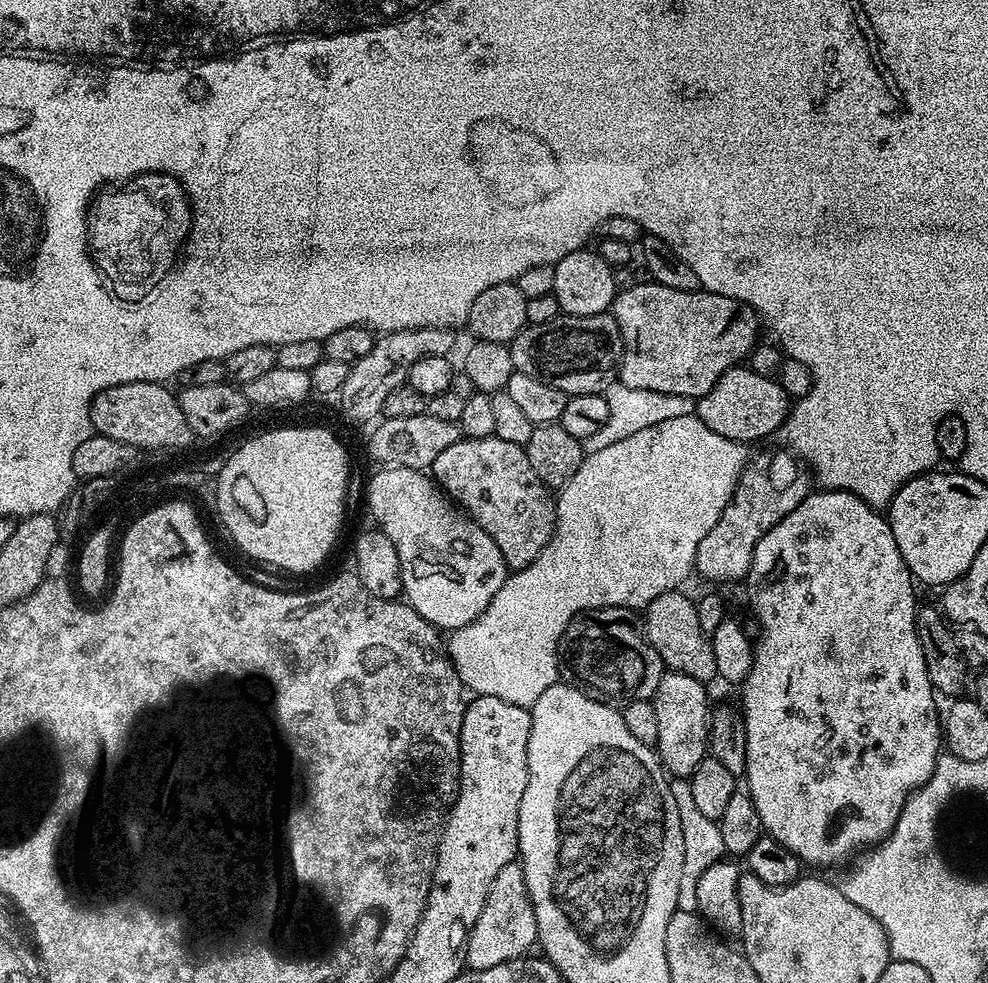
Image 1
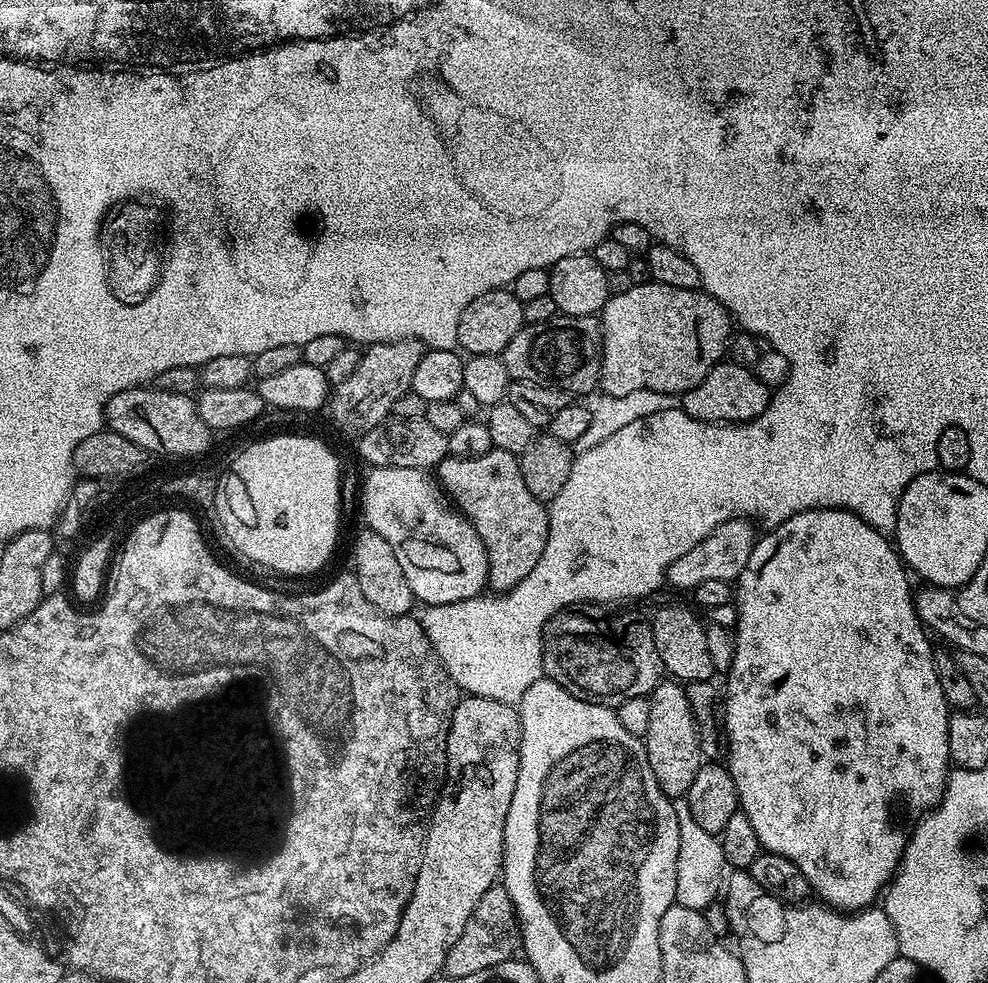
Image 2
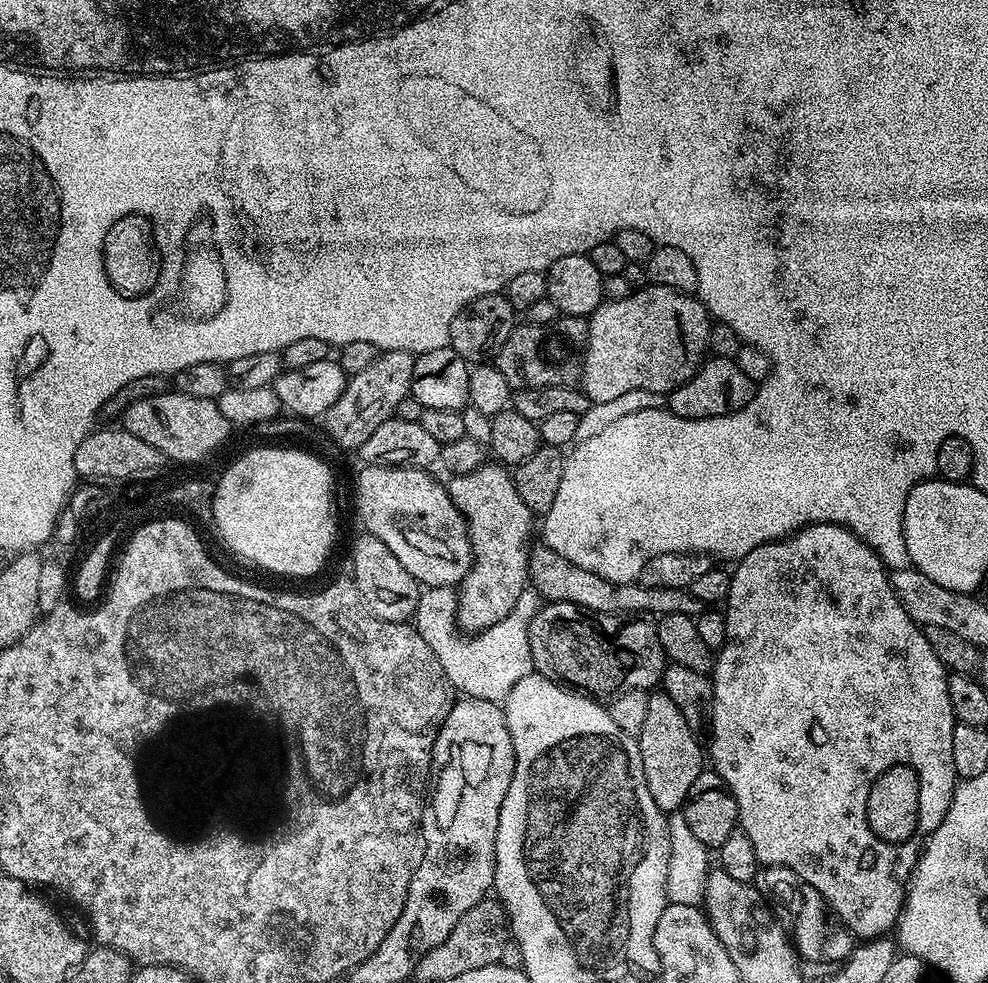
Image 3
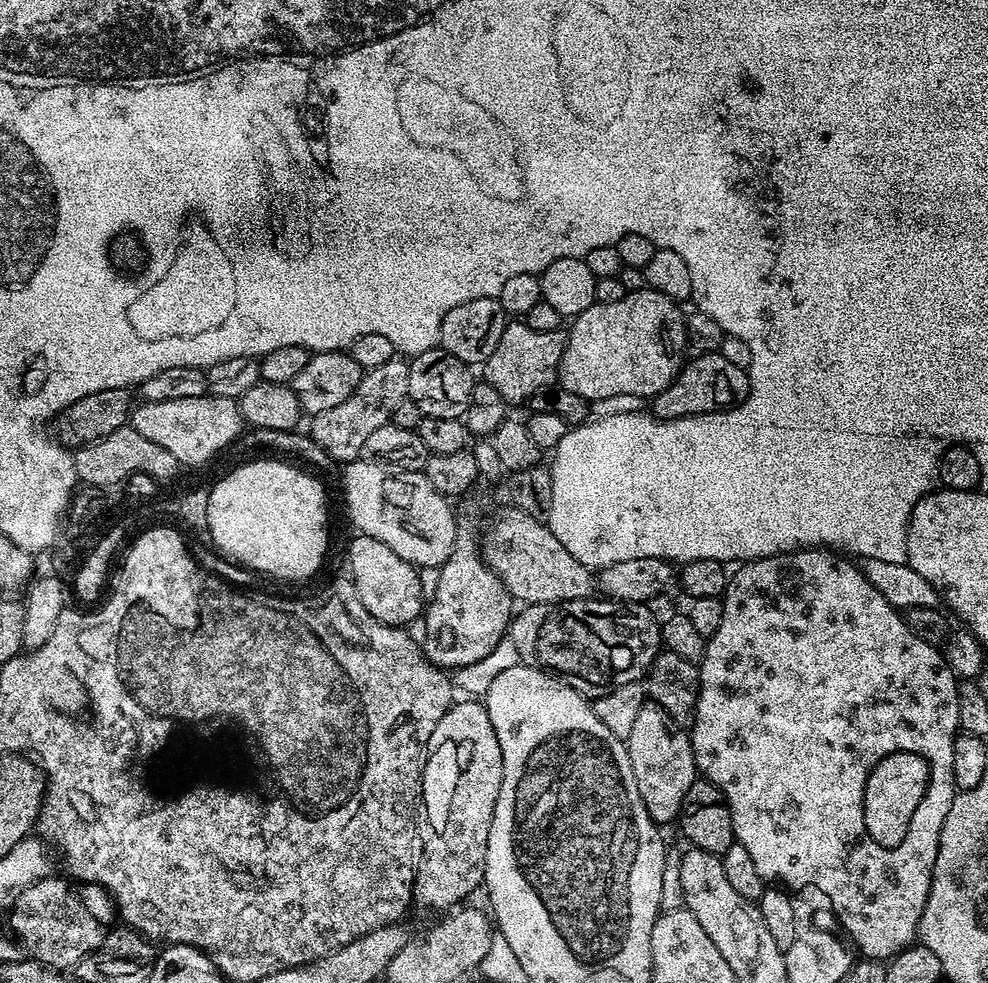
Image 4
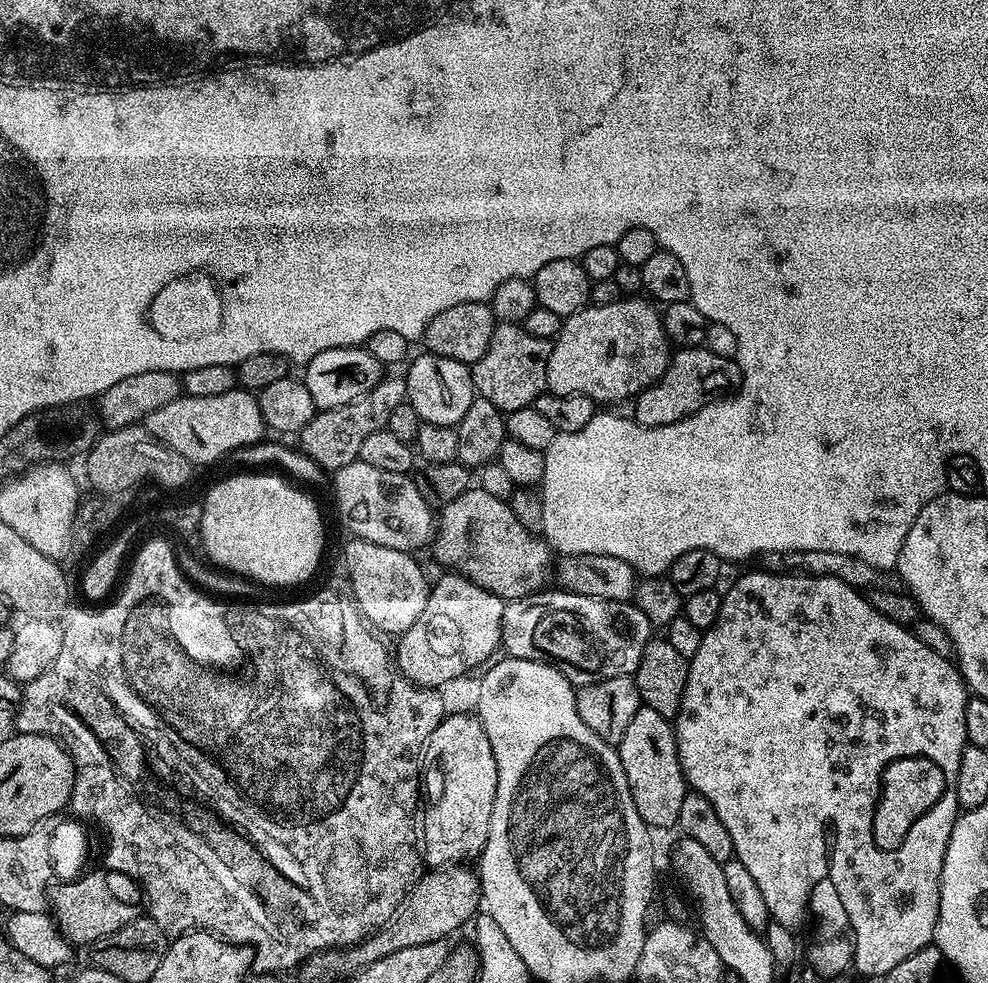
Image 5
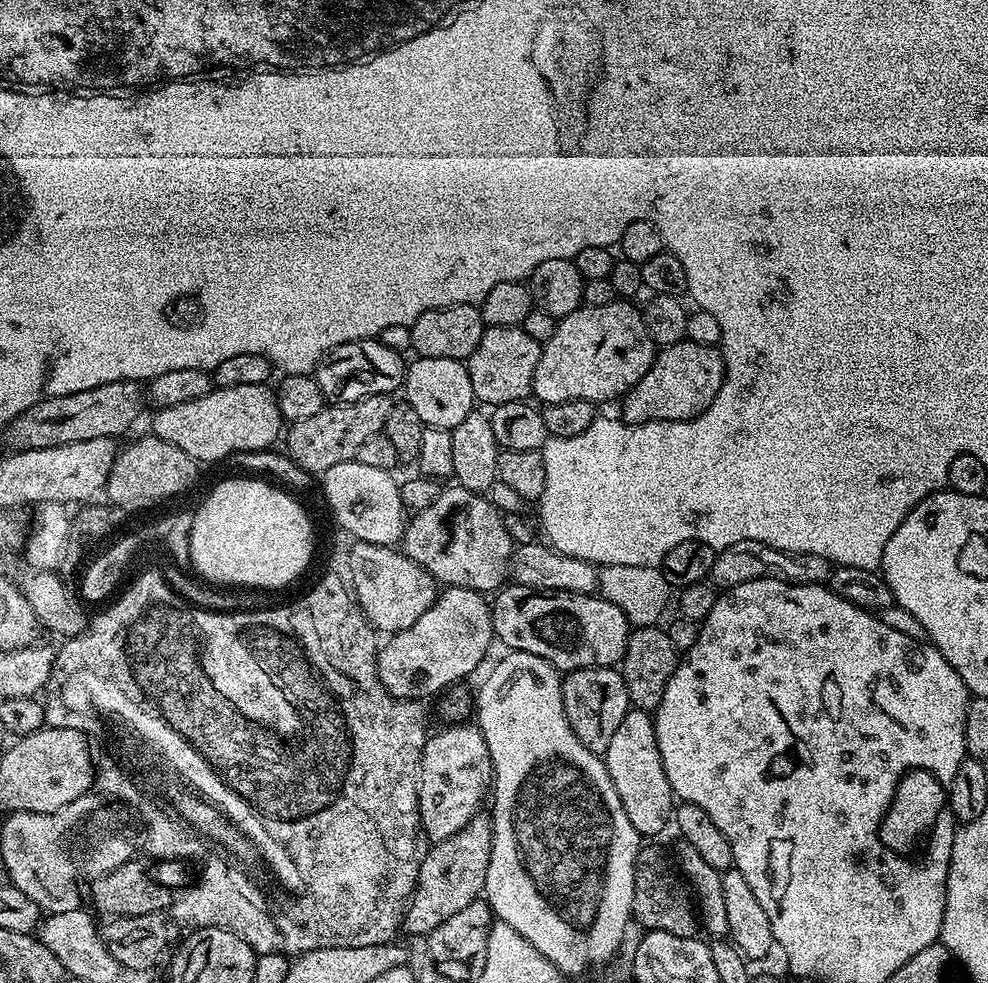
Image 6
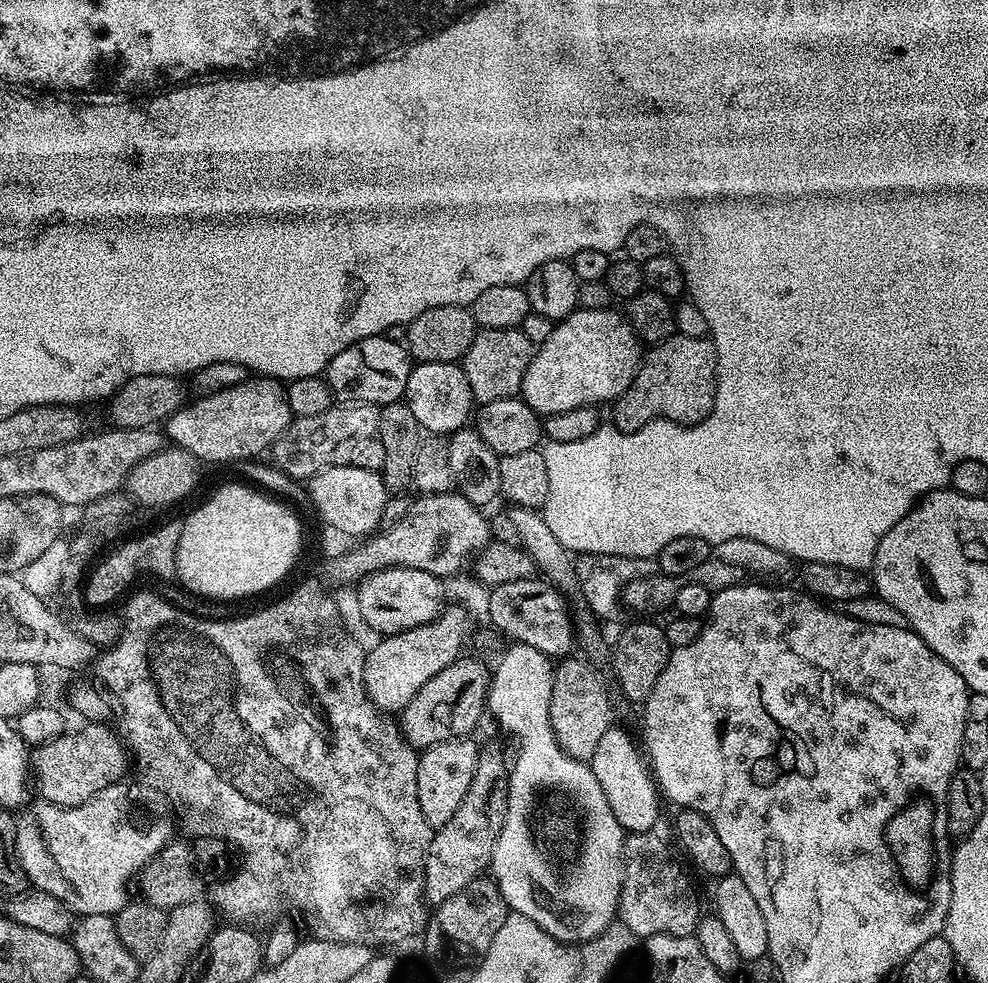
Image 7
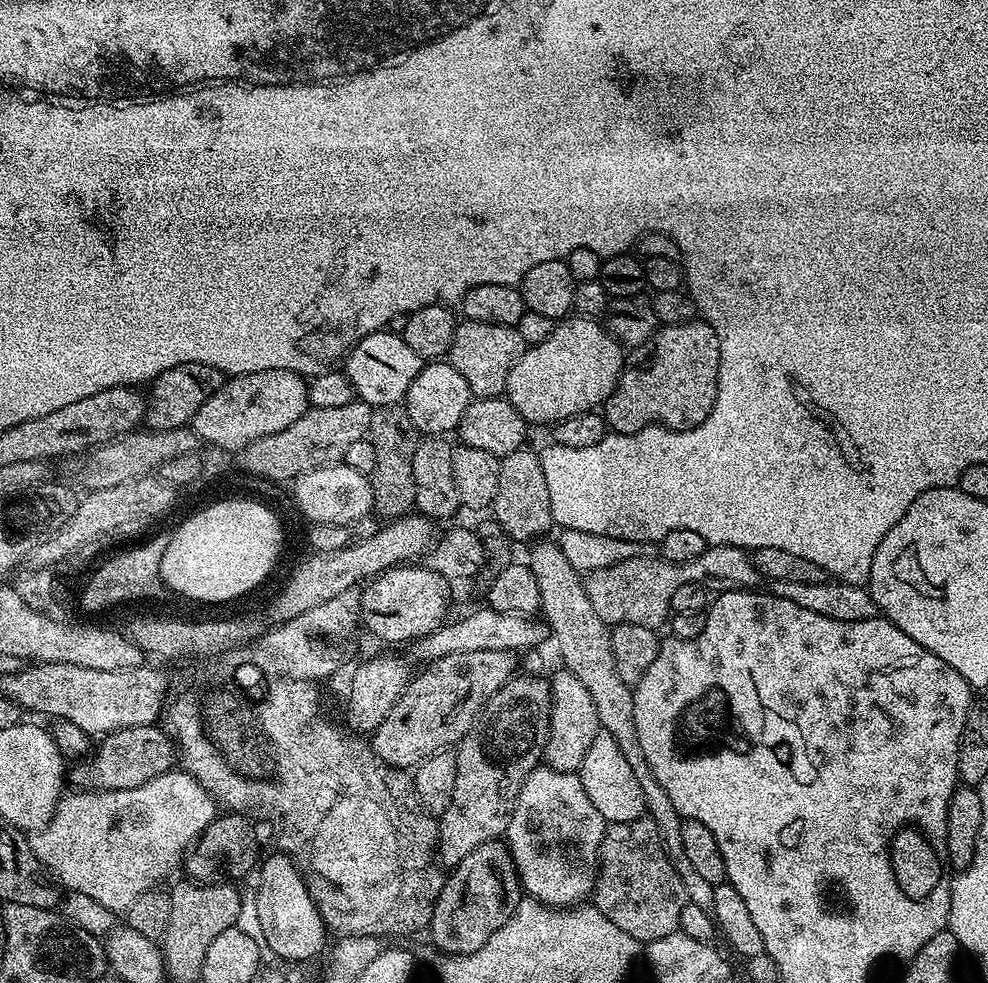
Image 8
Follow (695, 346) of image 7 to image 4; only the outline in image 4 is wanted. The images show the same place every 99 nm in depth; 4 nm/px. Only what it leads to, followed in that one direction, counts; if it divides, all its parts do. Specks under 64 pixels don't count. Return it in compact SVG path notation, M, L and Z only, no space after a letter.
M719 352L696 354L685 363L684 367L657 396L651 397L650 412L658 420L677 420L683 416L701 416L707 412L719 412L748 397L748 373L745 369L734 366L734 362L726 362Z

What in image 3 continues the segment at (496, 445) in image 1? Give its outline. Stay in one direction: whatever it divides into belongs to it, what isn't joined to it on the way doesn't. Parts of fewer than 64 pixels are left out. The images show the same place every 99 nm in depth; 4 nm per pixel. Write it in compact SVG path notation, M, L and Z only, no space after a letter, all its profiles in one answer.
M486 462L478 470L452 476L449 481L448 493L464 515L472 547L472 568L458 586L456 622L465 633L475 634L502 622L529 587L528 557L533 543L534 513L518 498L512 472L499 462Z

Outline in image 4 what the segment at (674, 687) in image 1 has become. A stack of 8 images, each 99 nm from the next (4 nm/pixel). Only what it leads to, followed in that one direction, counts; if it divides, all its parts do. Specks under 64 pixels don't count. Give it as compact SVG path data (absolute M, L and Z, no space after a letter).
M646 702L638 710L634 727L626 738L630 766L634 766L634 778L638 782L638 794L657 825L665 826L677 819L686 798L686 790L698 779L692 737L662 706Z

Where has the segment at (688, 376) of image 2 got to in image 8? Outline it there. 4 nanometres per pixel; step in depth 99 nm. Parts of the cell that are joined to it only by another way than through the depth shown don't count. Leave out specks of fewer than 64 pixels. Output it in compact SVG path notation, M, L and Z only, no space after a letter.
M569 315L553 327L550 338L546 338L546 342L538 342L521 351L520 357L516 359L506 378L504 387L506 399L512 403L514 410L518 410L518 414L522 414L522 418L532 426L536 424L555 426L571 416L593 411L597 406L603 405L608 395L615 390L620 372L626 363L623 351L625 352L625 349L620 341L606 330L599 319Z

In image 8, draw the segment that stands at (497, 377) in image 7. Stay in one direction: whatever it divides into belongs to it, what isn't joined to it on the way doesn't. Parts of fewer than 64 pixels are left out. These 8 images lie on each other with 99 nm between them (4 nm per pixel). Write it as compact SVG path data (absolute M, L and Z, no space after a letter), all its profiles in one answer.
M464 318L456 325L446 360L454 370L458 370L458 374L462 374L462 378L466 378L466 386L470 386L473 397L500 396L504 392L506 378L521 351L522 341L513 325Z

